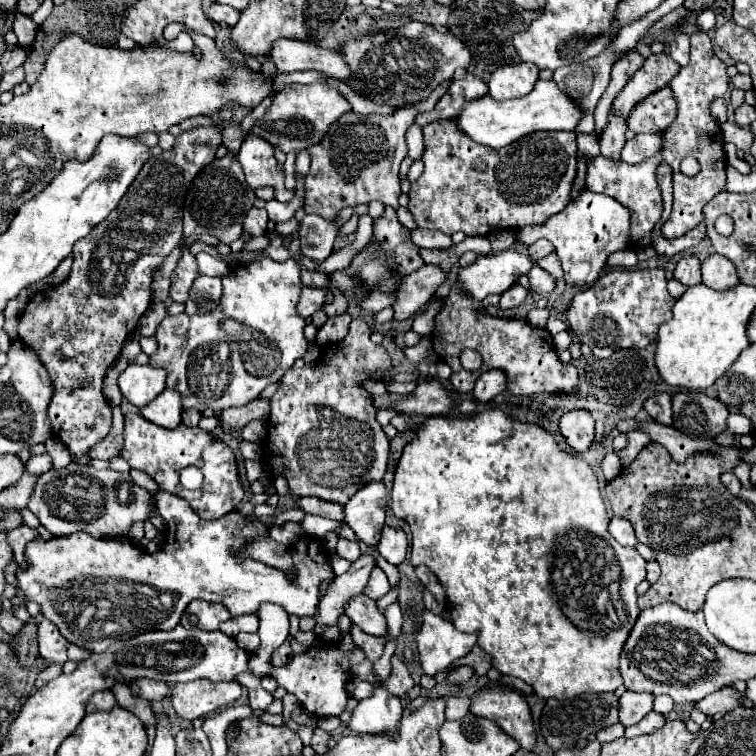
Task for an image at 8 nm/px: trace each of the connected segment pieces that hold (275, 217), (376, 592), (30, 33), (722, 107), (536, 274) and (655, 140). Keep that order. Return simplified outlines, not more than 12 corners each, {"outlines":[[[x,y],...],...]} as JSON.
{"outlines":[[[302,190],[288,204],[272,200],[266,204],[272,222],[290,220],[302,206]],[[376,566],[364,594],[378,600],[388,590],[386,574]],[[14,14],[12,30],[20,44],[32,44],[38,26]],[[716,100],[710,106],[714,120],[722,126],[726,122],[726,102]],[[540,266],[528,272],[530,290],[546,294],[554,290],[554,280]],[[636,134],[626,140],[622,160],[638,164],[654,156],[662,134]]]}

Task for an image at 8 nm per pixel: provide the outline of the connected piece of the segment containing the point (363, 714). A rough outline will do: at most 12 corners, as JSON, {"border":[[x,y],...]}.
{"border":[[372,684],[370,698],[354,708],[354,734],[396,732],[400,698]]}

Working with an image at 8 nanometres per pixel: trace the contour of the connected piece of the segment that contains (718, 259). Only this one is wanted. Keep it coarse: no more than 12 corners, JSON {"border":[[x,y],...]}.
{"border":[[720,254],[701,264],[702,284],[730,290],[740,284],[734,264]]}

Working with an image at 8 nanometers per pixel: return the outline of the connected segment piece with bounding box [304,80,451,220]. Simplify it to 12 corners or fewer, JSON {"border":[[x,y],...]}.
{"border":[[450,80],[390,116],[346,112],[308,148],[304,210],[398,208],[404,134]]}

